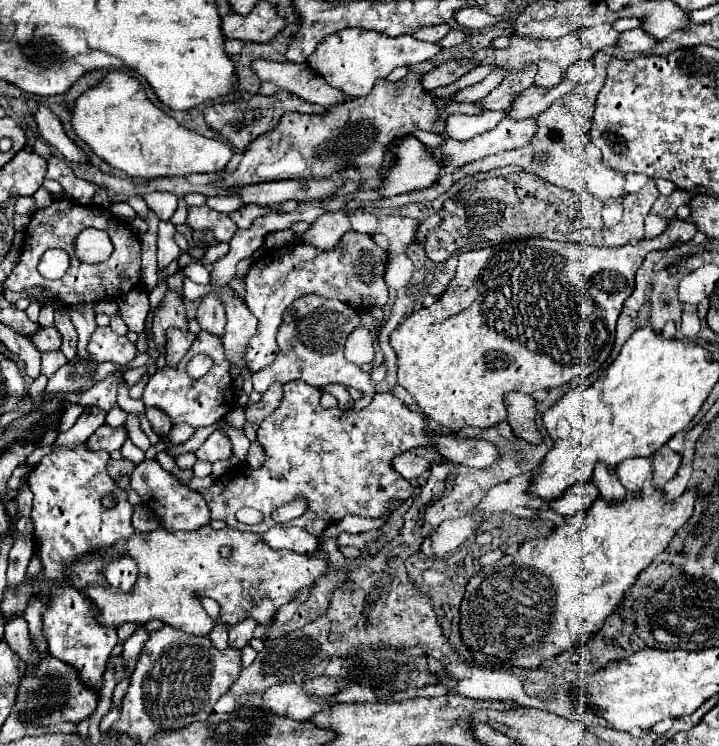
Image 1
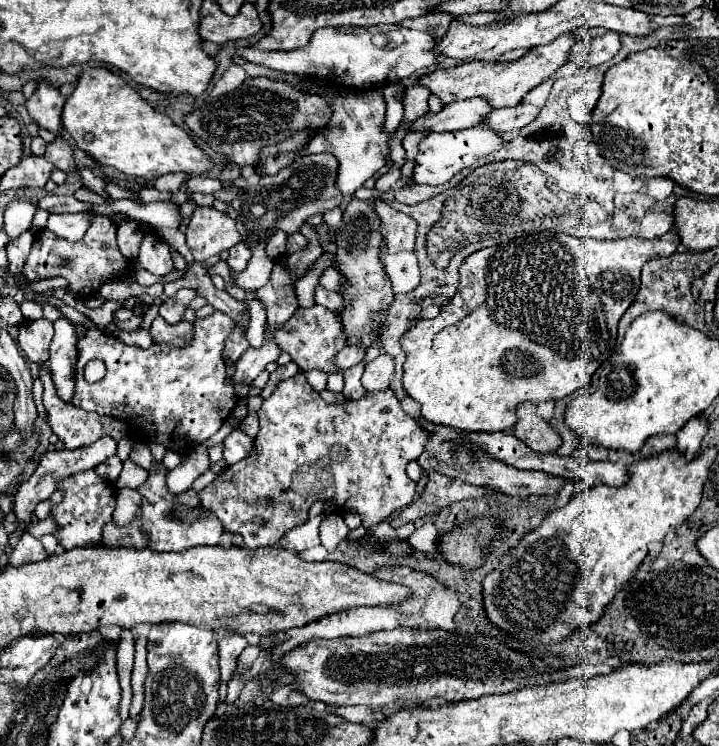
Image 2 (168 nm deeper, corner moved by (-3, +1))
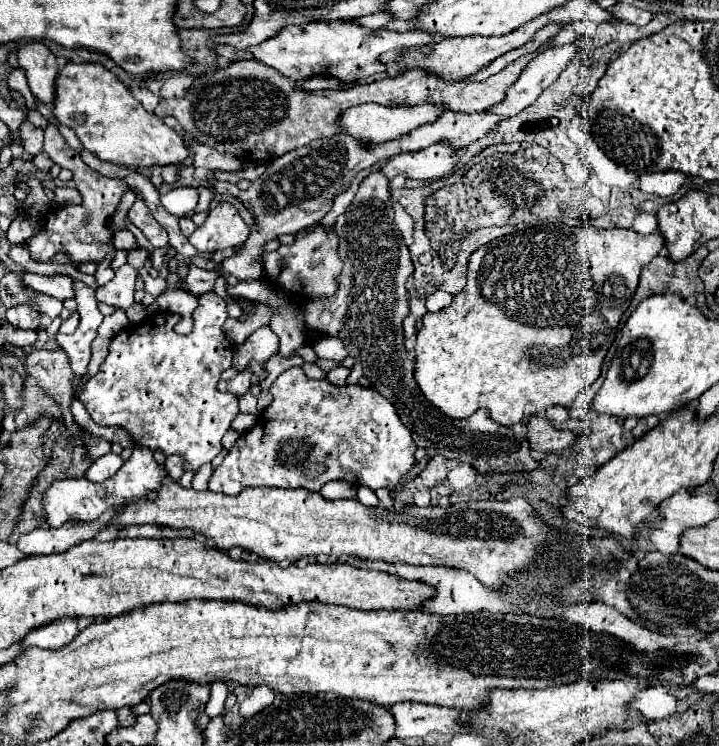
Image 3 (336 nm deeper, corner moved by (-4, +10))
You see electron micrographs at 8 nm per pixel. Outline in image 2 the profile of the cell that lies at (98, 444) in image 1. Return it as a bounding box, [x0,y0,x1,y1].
[8,437,116,549]

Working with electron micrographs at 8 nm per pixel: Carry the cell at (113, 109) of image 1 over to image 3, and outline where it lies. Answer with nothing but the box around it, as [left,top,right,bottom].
[53,62,189,168]

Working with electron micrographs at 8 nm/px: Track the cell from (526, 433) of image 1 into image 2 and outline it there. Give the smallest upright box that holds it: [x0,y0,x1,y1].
[514,401,562,453]

